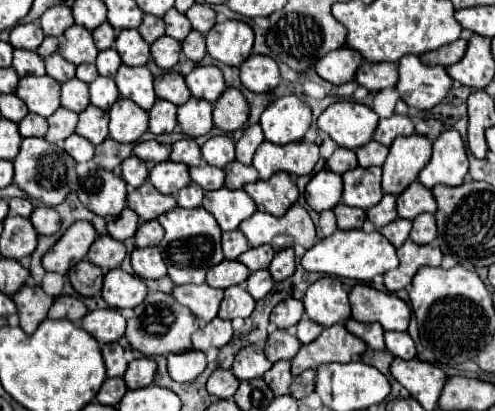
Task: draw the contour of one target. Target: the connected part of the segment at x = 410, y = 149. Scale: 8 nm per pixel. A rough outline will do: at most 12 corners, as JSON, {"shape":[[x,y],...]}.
{"shape":[[424,135],[398,137],[382,165],[384,193],[400,195],[432,155]]}

